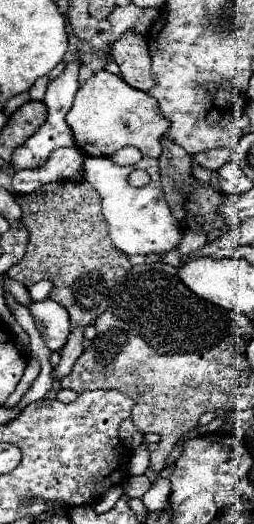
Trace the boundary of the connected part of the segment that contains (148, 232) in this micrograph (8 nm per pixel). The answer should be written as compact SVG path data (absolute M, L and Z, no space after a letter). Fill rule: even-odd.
M90 156L90 158L84 158L82 178L92 188L96 188L98 194L102 196L102 214L108 222L110 238L120 252L124 252L128 256L148 256L148 254L164 256L170 250L178 248L178 244L182 240L182 232L180 232L178 222L172 216L172 212L164 200L162 186L160 186L160 168L158 168L156 158L144 156L134 166L118 166L110 158L92 158ZM136 168L142 168L150 174L148 186L132 188L126 182L128 174Z

